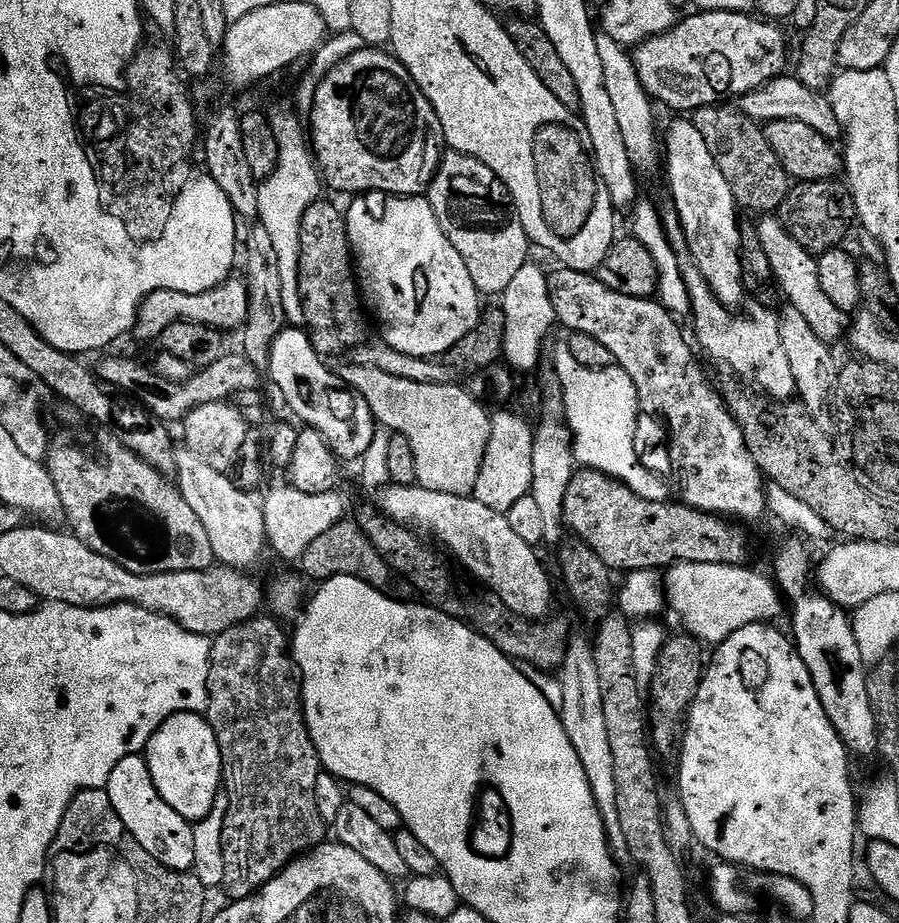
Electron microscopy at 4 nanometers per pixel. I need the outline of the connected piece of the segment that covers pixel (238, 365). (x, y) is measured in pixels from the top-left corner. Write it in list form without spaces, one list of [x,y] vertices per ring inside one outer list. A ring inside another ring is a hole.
[[[225,354],[218,362],[210,362],[210,366],[193,371],[187,380],[167,380],[162,378],[151,367],[139,364],[136,360],[123,360],[120,356],[108,356],[98,367],[98,376],[109,389],[117,388],[136,400],[141,400],[143,407],[157,421],[183,422],[198,406],[206,406],[210,402],[229,401],[242,390],[257,391],[261,387],[262,372],[255,368],[254,363],[247,360],[243,354],[231,356]]]

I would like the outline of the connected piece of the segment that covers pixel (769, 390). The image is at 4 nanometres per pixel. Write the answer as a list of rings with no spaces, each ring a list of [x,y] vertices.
[[[684,254],[679,257],[680,269],[686,282],[686,290],[690,294],[692,311],[690,321],[696,327],[695,343],[700,343],[699,351],[725,364],[732,372],[737,372],[753,389],[759,390],[768,399],[777,402],[788,402],[796,396],[794,373],[790,370],[790,361],[786,359],[786,350],[782,347],[779,323],[767,324],[764,320],[747,320],[744,316],[728,308],[710,290],[706,278],[692,262],[691,256]]]

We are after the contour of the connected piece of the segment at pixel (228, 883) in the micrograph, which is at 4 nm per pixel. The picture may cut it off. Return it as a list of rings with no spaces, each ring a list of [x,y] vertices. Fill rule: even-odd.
[[[257,614],[212,640],[206,717],[221,747],[222,788],[228,794],[228,813],[222,826],[226,874],[220,888],[232,902],[259,891],[297,856],[311,852],[326,840],[326,825],[314,802],[314,786],[322,771],[318,750],[314,750],[306,726],[290,640],[278,625],[271,615]]]

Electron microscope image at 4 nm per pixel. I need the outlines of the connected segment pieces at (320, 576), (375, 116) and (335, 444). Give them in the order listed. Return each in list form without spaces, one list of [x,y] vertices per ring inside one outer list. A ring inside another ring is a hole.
[[[345,518],[340,523],[330,526],[326,534],[320,538],[314,538],[310,546],[306,546],[306,554],[298,561],[299,567],[304,567],[303,575],[309,581],[323,582],[335,576],[349,576],[358,578],[370,586],[374,586],[379,592],[387,592],[393,598],[408,598],[413,595],[411,584],[400,579],[396,571],[378,554],[378,550],[366,538],[366,534],[360,529],[355,519]]]
[[[367,46],[338,62],[319,79],[310,111],[310,152],[327,187],[329,184],[336,192],[351,194],[427,193],[442,155],[438,114],[391,51]]]
[[[288,326],[278,333],[269,350],[267,371],[270,375],[272,374],[272,380],[276,383],[277,390],[284,395],[289,410],[297,416],[295,419],[301,425],[318,430],[318,434],[322,434],[322,438],[326,438],[326,442],[341,461],[359,461],[374,440],[375,432],[378,429],[376,419],[372,417],[372,411],[367,402],[361,396],[356,395],[351,388],[345,386],[339,375],[335,371],[331,372],[324,364],[327,363],[314,350],[307,331],[303,327]]]

